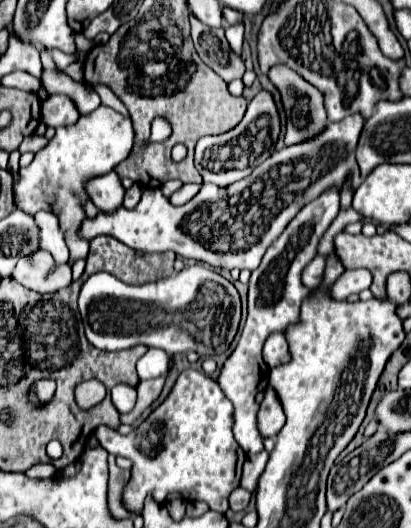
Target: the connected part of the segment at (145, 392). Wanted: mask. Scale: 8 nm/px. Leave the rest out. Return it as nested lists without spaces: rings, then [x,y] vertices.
[[[155,378],[155,380],[141,380],[139,384],[137,384],[137,394],[139,394],[139,398],[137,398],[137,406],[131,410],[128,414],[121,414],[121,423],[122,424],[133,424],[157,398],[159,398],[159,394],[161,394],[161,388],[163,388],[163,378]]]

